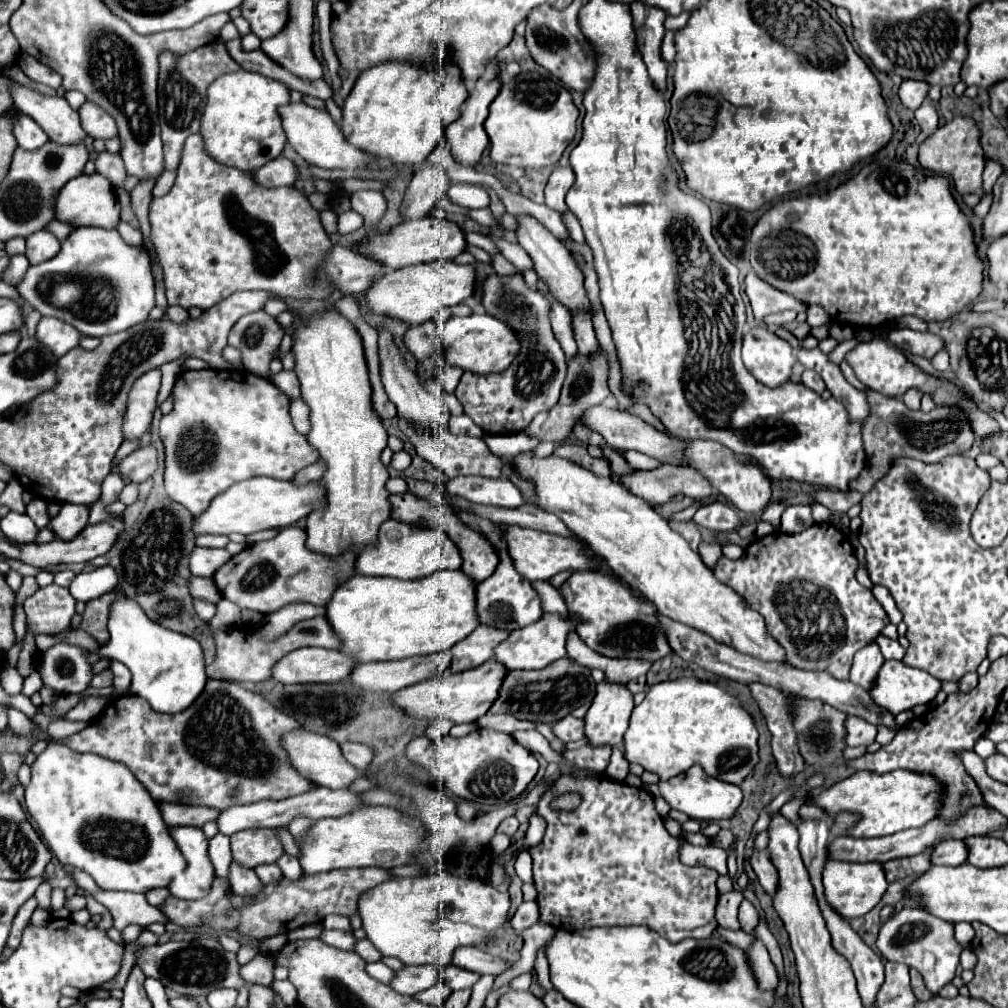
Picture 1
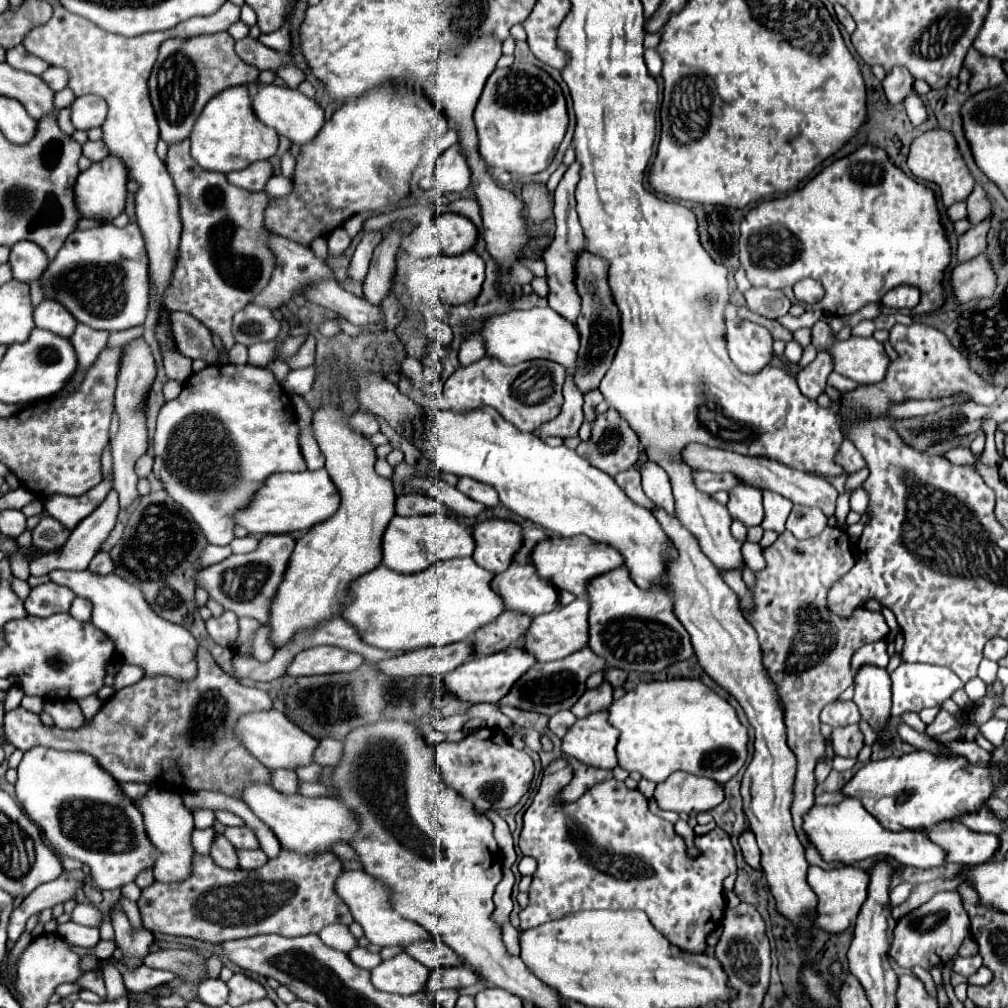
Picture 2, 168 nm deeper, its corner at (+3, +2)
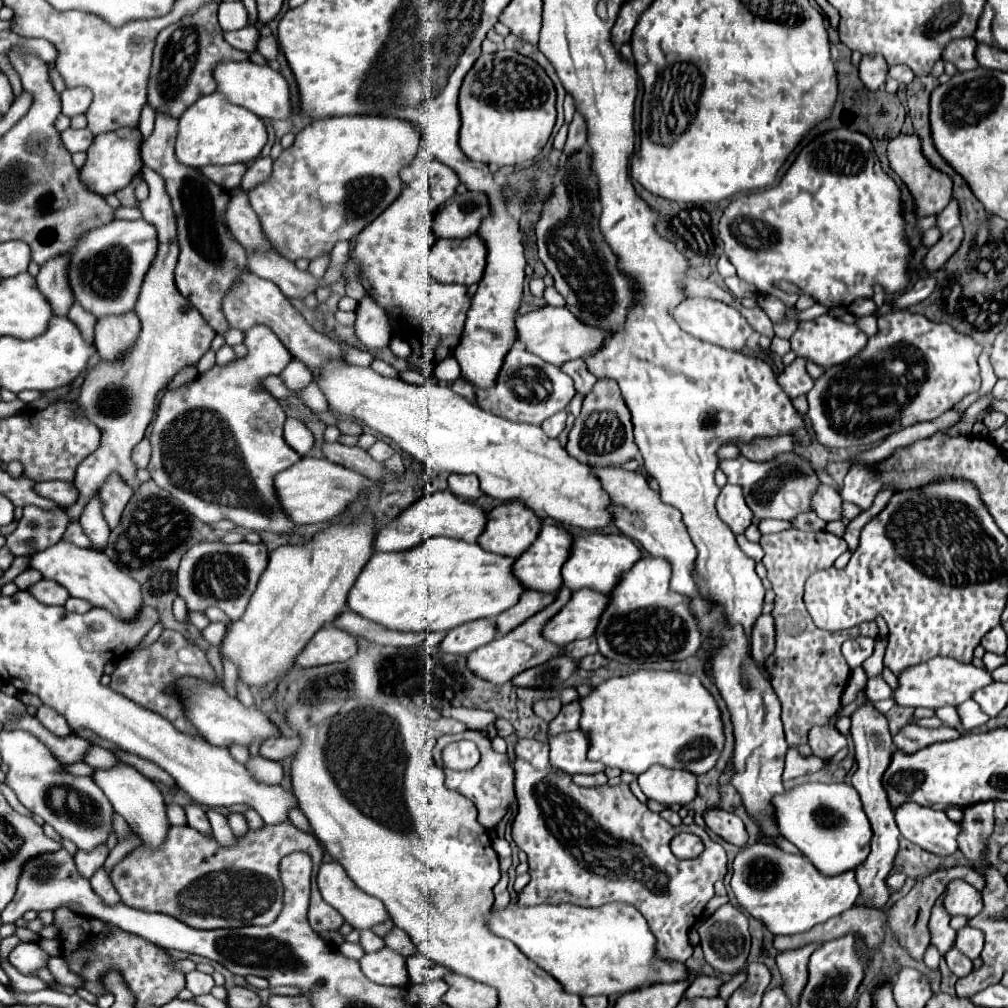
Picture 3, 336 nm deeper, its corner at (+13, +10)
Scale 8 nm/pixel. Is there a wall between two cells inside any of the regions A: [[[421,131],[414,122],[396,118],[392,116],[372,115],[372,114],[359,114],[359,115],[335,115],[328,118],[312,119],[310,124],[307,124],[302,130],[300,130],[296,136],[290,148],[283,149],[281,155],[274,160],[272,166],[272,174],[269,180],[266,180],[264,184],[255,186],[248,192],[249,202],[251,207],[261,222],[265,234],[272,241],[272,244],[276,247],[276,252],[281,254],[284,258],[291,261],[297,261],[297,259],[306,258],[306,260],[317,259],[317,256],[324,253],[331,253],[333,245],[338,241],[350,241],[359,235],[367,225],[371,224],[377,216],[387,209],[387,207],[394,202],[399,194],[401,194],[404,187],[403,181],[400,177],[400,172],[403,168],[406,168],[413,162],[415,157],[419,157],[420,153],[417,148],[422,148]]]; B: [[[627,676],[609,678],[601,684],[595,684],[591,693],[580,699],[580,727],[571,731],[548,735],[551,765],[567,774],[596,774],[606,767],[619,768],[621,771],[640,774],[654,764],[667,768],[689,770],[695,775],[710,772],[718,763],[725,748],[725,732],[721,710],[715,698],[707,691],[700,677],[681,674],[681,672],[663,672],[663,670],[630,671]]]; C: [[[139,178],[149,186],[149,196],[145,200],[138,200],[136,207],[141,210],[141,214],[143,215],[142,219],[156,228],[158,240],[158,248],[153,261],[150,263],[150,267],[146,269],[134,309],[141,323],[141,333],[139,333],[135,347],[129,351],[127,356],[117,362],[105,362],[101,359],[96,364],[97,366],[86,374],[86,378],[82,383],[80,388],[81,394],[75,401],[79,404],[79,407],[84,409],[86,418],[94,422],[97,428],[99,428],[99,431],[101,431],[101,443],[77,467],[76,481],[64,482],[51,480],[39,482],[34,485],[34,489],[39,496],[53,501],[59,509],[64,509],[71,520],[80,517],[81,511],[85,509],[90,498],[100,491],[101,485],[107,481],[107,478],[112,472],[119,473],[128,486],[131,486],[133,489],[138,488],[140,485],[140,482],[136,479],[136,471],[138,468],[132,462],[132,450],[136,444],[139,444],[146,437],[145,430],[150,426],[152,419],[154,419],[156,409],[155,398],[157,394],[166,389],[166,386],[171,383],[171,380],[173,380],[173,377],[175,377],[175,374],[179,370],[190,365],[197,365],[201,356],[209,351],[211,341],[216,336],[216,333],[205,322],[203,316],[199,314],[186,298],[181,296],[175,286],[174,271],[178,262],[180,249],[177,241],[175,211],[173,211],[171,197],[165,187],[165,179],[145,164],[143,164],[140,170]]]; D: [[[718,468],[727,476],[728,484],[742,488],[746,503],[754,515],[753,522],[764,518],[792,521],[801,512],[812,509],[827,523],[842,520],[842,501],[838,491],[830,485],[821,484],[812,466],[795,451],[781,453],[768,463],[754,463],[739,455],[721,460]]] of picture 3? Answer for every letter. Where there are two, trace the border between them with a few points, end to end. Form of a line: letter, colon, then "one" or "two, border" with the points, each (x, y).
A: one
B: two, border (580, 727), (588, 734), (587, 756), (592, 760), (602, 762), (606, 766)
C: two, border (75, 482), (79, 493), (78, 498), (65, 510)
D: two, border (820, 483), (809, 497), (812, 508)

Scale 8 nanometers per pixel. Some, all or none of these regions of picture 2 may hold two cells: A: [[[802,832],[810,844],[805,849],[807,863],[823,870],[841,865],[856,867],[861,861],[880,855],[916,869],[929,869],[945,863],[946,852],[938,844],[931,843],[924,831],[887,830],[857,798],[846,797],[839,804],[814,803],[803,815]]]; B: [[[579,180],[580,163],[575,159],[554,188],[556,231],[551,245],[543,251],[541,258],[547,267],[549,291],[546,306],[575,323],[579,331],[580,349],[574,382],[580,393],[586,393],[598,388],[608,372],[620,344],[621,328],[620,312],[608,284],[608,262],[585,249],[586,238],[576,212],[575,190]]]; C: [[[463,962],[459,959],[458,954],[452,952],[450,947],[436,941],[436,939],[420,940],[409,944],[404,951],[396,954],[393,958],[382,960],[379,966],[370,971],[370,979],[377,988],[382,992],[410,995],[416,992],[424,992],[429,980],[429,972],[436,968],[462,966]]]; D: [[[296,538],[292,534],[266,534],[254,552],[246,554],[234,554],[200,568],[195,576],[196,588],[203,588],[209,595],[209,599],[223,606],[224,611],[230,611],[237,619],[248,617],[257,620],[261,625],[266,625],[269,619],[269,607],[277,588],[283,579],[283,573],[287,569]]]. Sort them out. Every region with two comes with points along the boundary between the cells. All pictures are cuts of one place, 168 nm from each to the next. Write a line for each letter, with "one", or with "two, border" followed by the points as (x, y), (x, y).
A: two, border (810, 847), (827, 862), (839, 862), (841, 864)
B: two, border (584, 247), (574, 260), (575, 275), (573, 281), (580, 304), (575, 322)
C: two, border (404, 951), (417, 962), (422, 963), (429, 971)
D: one

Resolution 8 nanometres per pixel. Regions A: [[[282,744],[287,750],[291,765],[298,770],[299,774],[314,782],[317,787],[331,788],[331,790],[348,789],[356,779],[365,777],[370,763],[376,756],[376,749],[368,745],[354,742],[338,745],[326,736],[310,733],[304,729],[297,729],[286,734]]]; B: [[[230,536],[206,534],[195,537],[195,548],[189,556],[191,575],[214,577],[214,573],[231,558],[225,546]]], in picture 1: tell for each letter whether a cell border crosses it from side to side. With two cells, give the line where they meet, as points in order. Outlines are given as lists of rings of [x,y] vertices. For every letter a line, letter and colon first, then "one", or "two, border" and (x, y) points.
A: two, border (340, 745), (339, 748), (343, 756), (352, 765), (365, 772)
B: two, border (195, 547), (210, 547), (224, 548)

